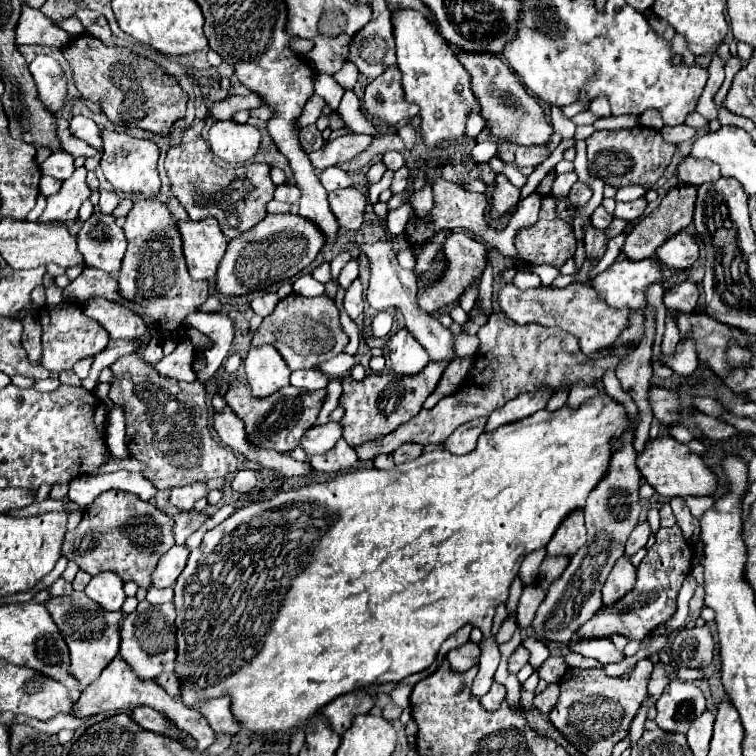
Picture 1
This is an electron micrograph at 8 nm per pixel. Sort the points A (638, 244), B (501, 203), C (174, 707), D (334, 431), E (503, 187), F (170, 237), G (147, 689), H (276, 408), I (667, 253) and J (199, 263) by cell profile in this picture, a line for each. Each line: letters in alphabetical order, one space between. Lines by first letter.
A
B E
C G
D
F
H
I
J

